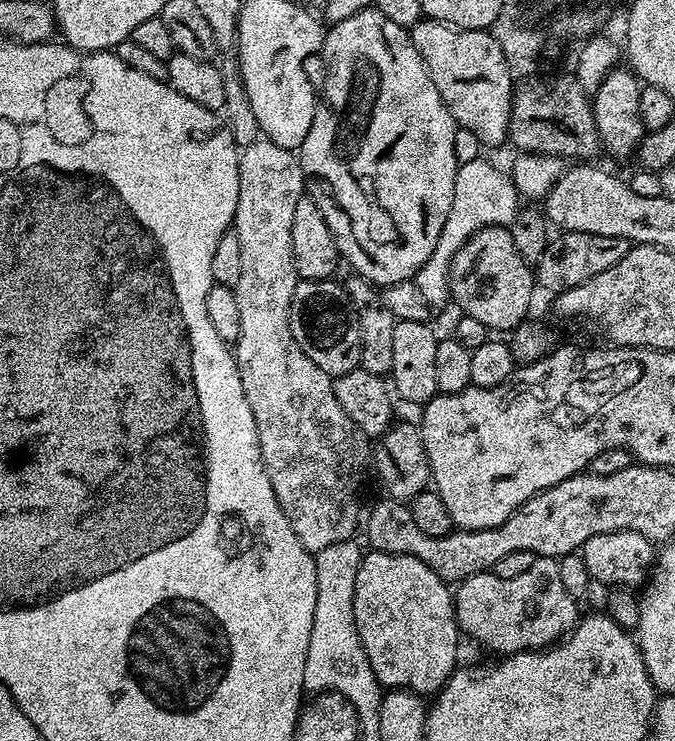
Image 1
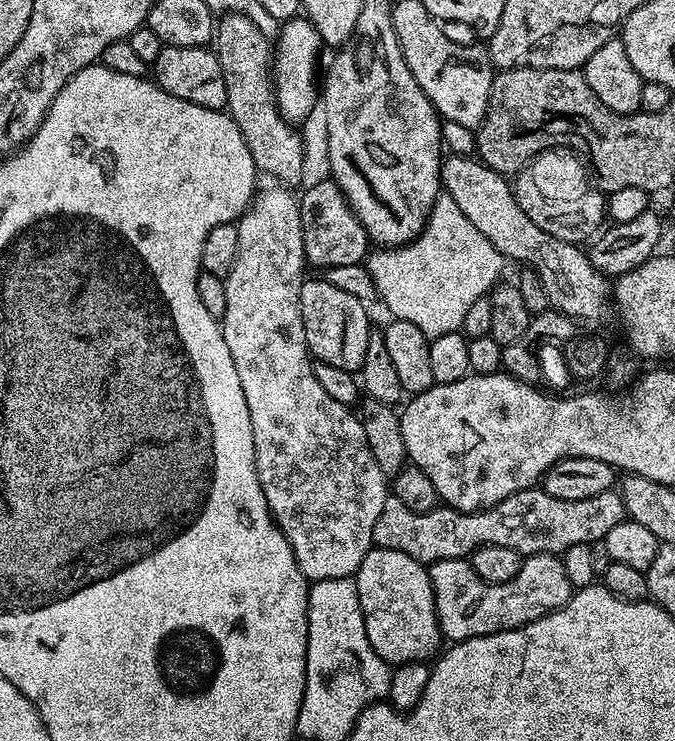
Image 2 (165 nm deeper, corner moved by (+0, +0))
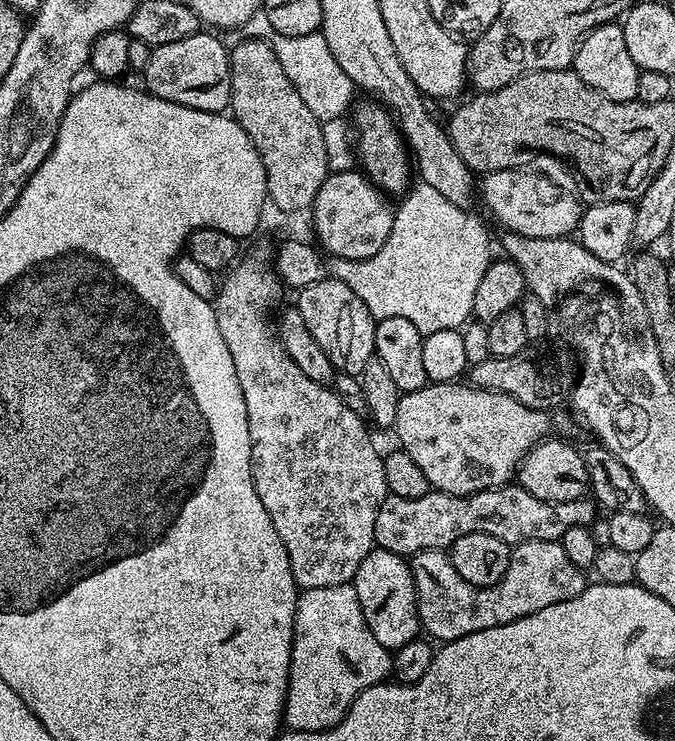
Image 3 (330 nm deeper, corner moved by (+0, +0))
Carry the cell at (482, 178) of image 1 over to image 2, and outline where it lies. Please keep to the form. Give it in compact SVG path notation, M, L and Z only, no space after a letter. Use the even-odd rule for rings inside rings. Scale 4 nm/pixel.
M447 194L437 196L424 229L415 240L402 244L399 248L373 251L366 260L379 303L388 307L387 315L397 320L414 322L414 326L418 326L418 330L422 330L422 334L429 338L461 331L470 306L485 299L503 277L500 275L504 272L504 264L506 265L504 255L494 250L494 246L482 235L478 226L474 226L474 222L470 222L470 218L466 218L466 214L458 210L458 202L454 202L454 198Z

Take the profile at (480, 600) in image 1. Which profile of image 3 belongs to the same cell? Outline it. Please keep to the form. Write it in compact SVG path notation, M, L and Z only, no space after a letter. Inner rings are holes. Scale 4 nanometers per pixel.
M527 540L512 548L510 566L502 578L489 588L476 588L458 570L454 570L449 553L444 550L426 550L410 558L410 567L416 587L416 609L423 631L433 641L457 640L471 632L490 630L490 626L506 626L526 614L538 614L546 606L566 602L586 587L585 569L574 566L566 558L566 550L554 540Z

